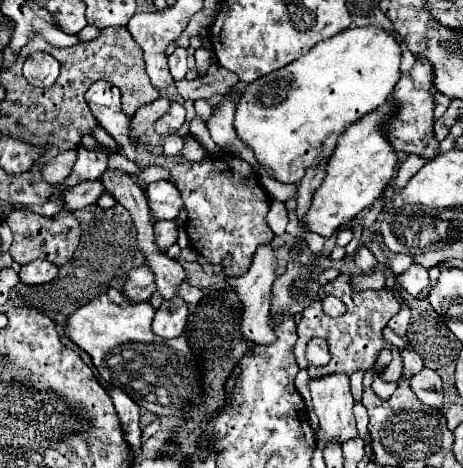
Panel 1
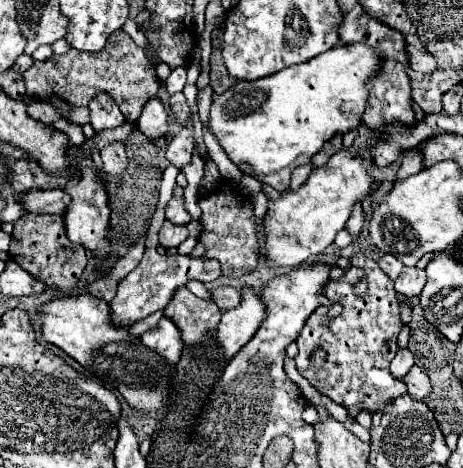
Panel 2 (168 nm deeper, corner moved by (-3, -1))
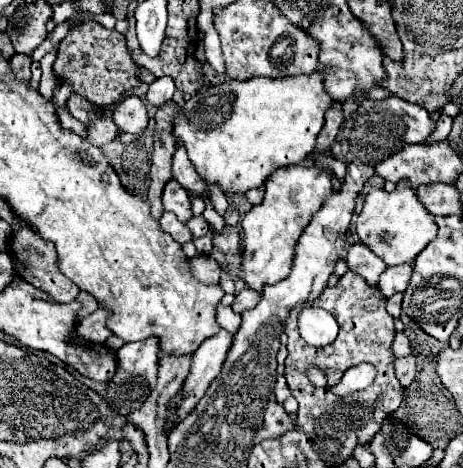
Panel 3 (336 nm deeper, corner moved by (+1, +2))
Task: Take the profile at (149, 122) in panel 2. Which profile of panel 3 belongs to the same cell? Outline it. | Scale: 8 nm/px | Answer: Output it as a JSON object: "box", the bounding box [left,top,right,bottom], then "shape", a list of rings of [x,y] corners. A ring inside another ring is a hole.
{"box":[113,96,149,134],"shape":[[[127,96],[119,100],[117,106],[113,106],[113,120],[119,132],[129,132],[129,134],[145,132],[149,122],[145,102],[137,96]]]}

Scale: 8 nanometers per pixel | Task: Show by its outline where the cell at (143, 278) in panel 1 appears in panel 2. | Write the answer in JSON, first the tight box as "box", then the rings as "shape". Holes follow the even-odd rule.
{"box":[111,165,221,325],"shape":[[[169,165],[165,171],[163,171],[163,183],[159,187],[159,203],[157,203],[157,209],[149,221],[149,231],[147,231],[147,237],[145,237],[145,255],[141,259],[141,263],[137,265],[137,269],[133,269],[123,281],[119,281],[119,289],[117,289],[117,295],[115,299],[111,301],[111,319],[113,323],[117,325],[127,325],[127,323],[135,323],[159,309],[163,309],[169,299],[173,297],[175,289],[185,285],[187,281],[191,279],[197,279],[197,281],[203,281],[203,283],[211,283],[215,281],[219,275],[221,275],[221,265],[217,263],[217,259],[191,259],[190,255],[176,254],[171,255],[159,255],[157,253],[157,233],[165,221],[165,207],[173,195],[173,185],[175,185],[175,177],[177,177],[179,169]]]}

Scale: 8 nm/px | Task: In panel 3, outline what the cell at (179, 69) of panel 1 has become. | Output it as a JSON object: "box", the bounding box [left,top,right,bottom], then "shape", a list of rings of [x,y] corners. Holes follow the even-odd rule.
{"box":[145,76,175,106],"shape":[[[169,76],[157,78],[155,82],[149,84],[145,100],[151,106],[161,106],[161,104],[165,104],[165,102],[169,102],[173,98],[173,92],[175,92],[175,84],[173,84],[173,80]]]}

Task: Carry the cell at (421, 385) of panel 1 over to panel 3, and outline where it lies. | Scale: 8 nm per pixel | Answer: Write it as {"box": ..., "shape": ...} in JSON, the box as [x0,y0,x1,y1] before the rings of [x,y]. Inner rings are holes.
{"box":[395,354,415,388],"shape":[[[411,354],[405,356],[405,358],[397,358],[395,360],[395,372],[397,372],[401,386],[407,388],[415,378],[415,358]]]}

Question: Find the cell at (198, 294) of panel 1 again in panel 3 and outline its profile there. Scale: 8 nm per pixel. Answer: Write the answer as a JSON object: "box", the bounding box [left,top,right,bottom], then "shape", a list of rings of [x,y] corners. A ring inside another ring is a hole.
{"box":[231,288,261,314],"shape":[[[245,288],[245,290],[241,290],[241,292],[235,296],[235,302],[233,302],[233,306],[231,306],[231,308],[233,308],[237,314],[241,314],[241,312],[245,312],[245,310],[255,308],[259,300],[261,300],[261,296],[259,296],[259,294],[255,294],[253,290]]]}

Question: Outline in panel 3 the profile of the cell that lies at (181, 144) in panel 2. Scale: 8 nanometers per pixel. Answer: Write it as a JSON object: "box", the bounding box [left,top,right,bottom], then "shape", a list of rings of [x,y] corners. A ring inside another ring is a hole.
{"box":[173,146,209,196],"shape":[[[177,146],[175,156],[173,156],[173,178],[187,190],[193,192],[195,196],[205,196],[209,194],[209,186],[197,176],[193,164],[187,158],[187,152],[183,146]]]}

